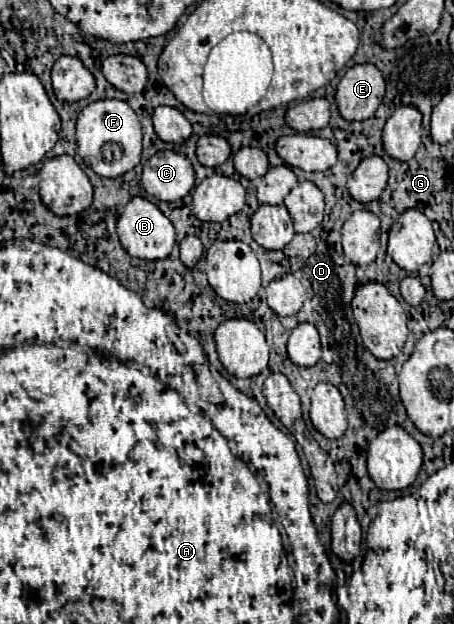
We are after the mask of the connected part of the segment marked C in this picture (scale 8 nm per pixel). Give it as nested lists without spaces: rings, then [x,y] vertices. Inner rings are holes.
[[[161,151],[143,165],[141,185],[149,195],[175,203],[193,189],[195,173],[183,155],[175,151]]]

